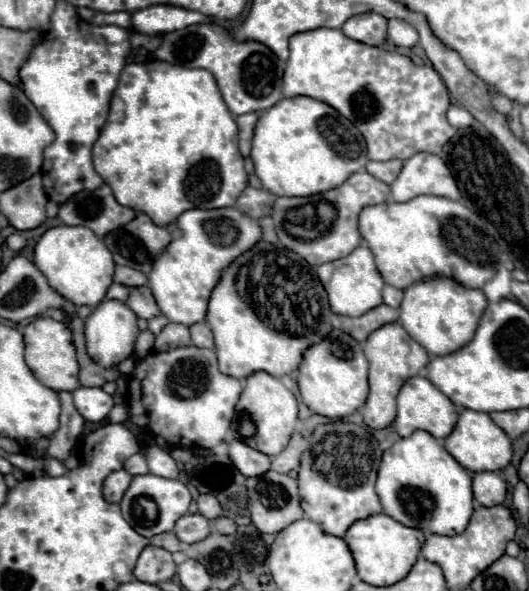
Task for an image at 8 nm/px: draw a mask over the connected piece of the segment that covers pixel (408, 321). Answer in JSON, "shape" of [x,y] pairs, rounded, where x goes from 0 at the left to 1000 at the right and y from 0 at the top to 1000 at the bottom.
{"shape":[[[815,467],[766,487],[766,501],[754,521],[754,541],[769,565],[784,579],[792,579],[815,602],[837,602],[841,596],[860,596],[894,572],[917,514],[921,504],[909,491],[883,487],[845,467]]]}

